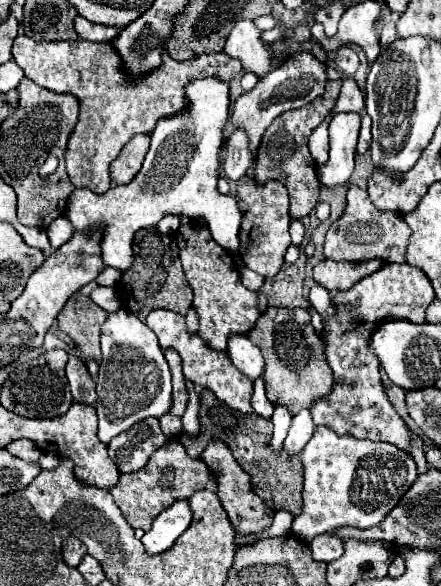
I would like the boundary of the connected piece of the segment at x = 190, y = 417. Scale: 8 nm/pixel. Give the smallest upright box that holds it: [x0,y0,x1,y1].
[182,381,200,437]

